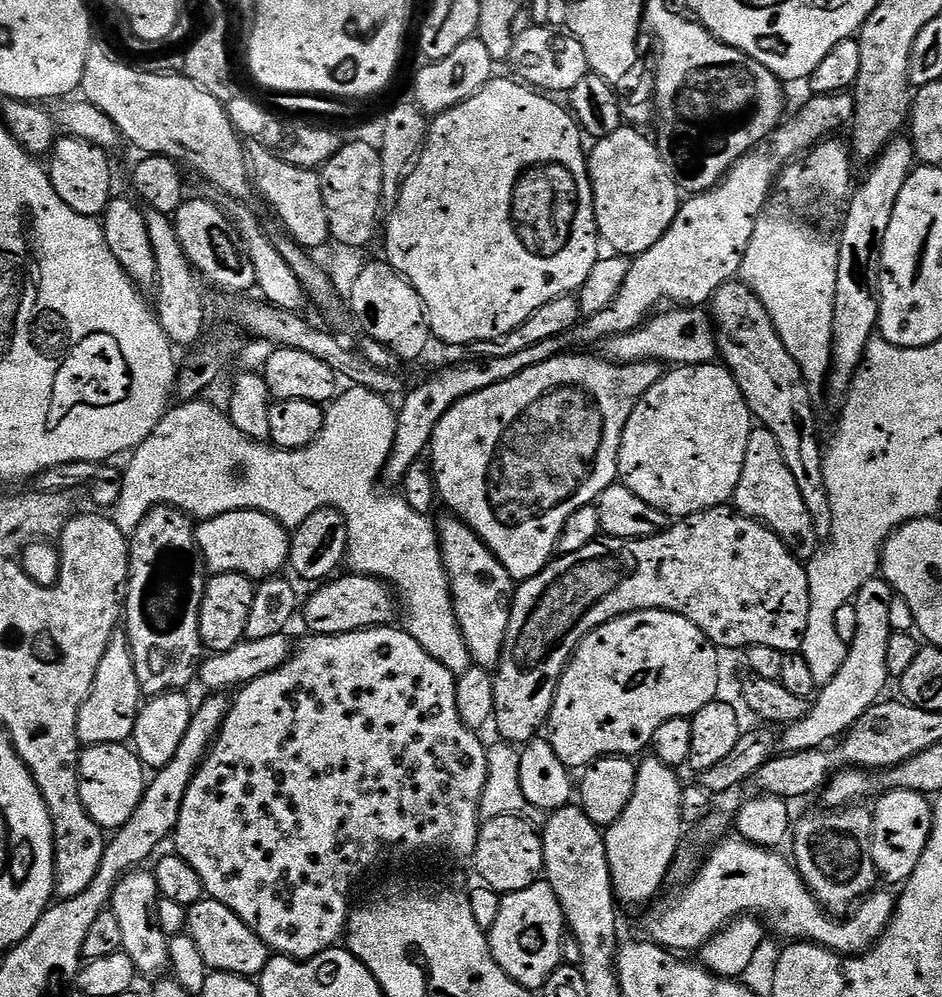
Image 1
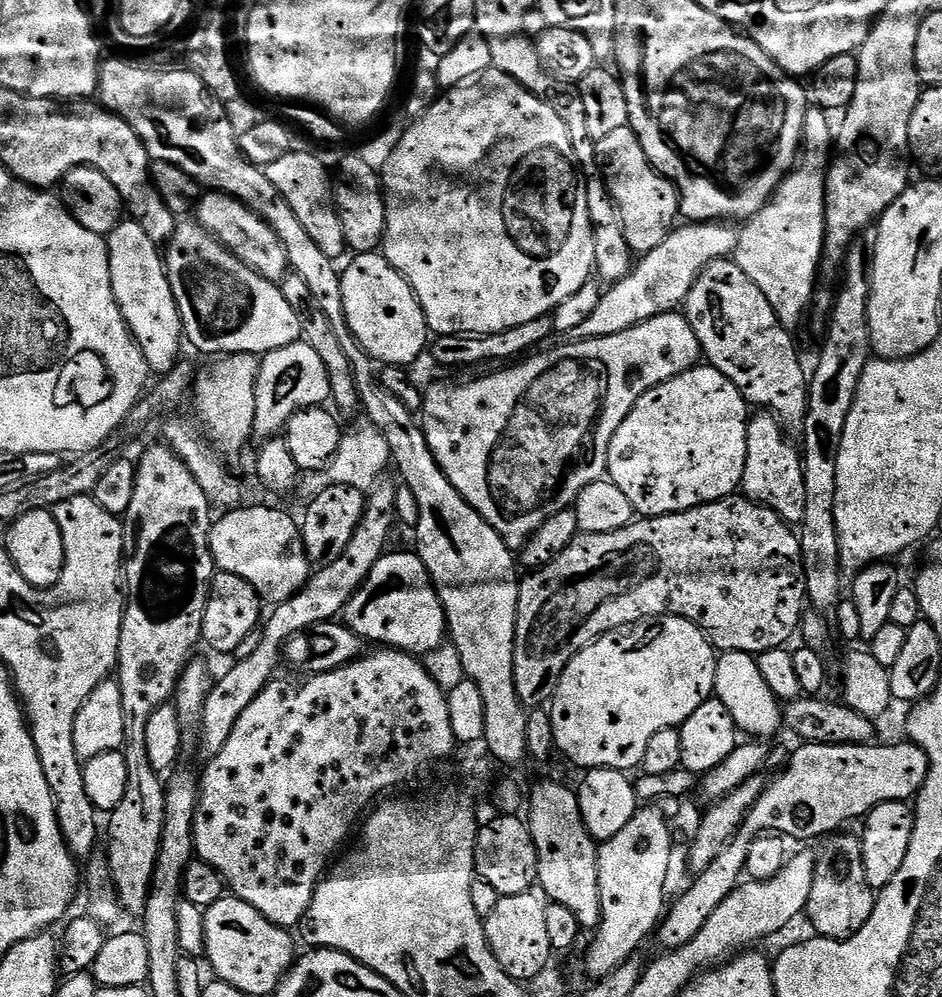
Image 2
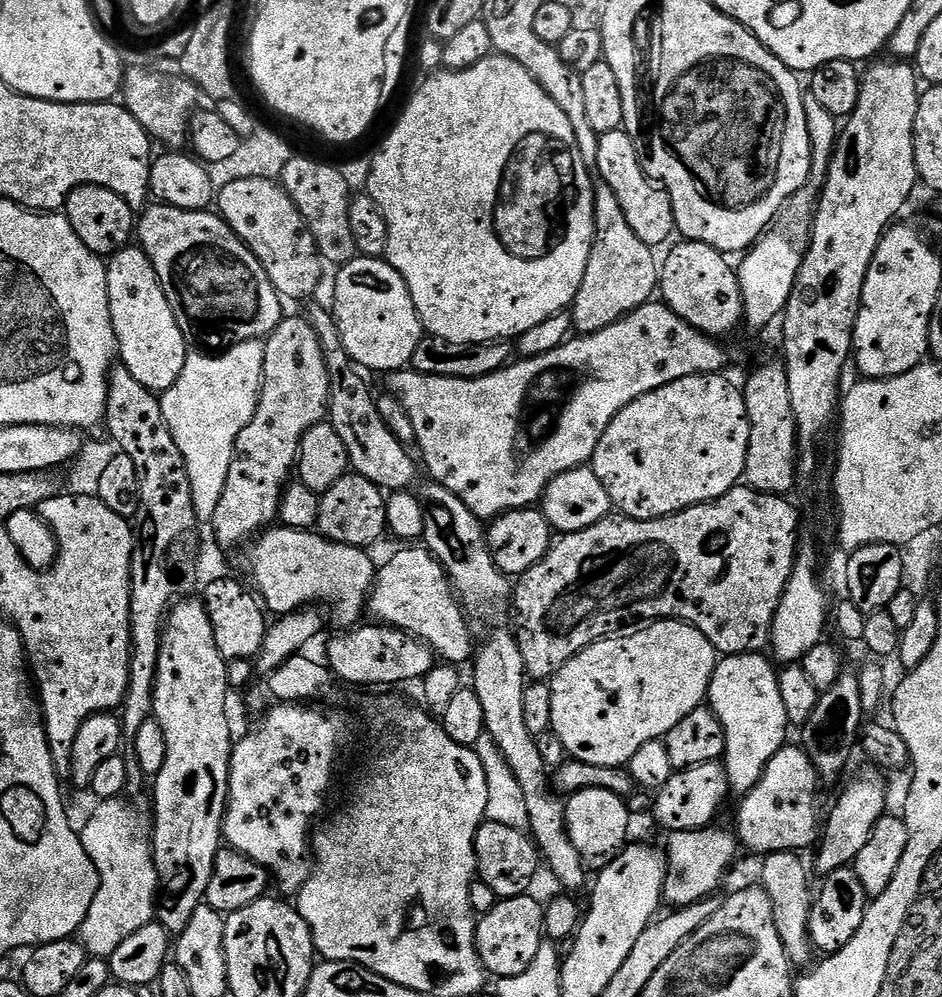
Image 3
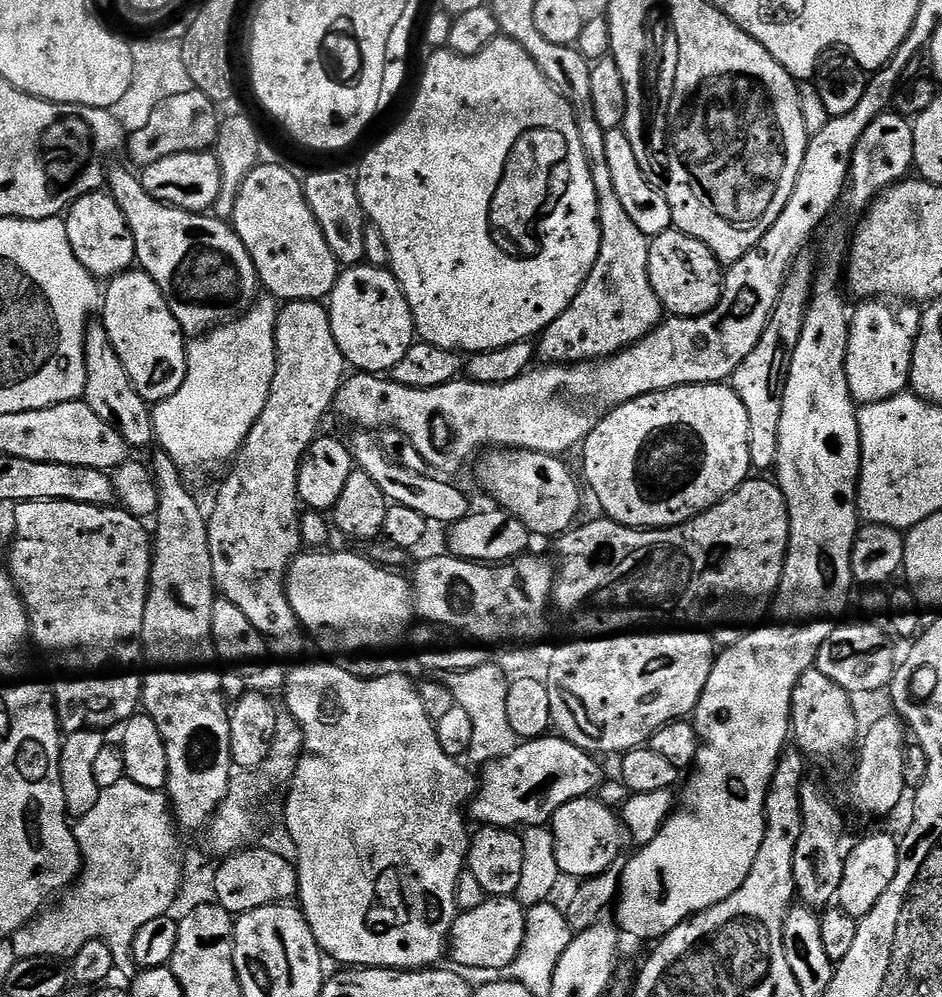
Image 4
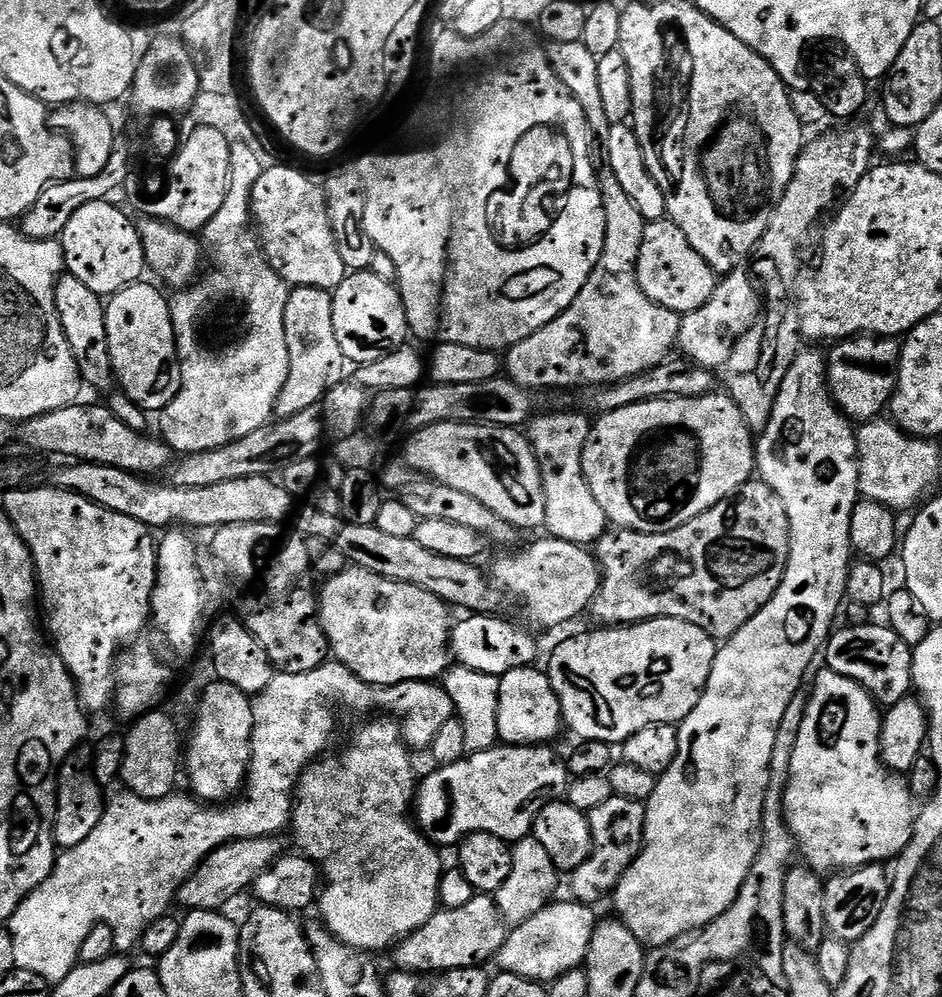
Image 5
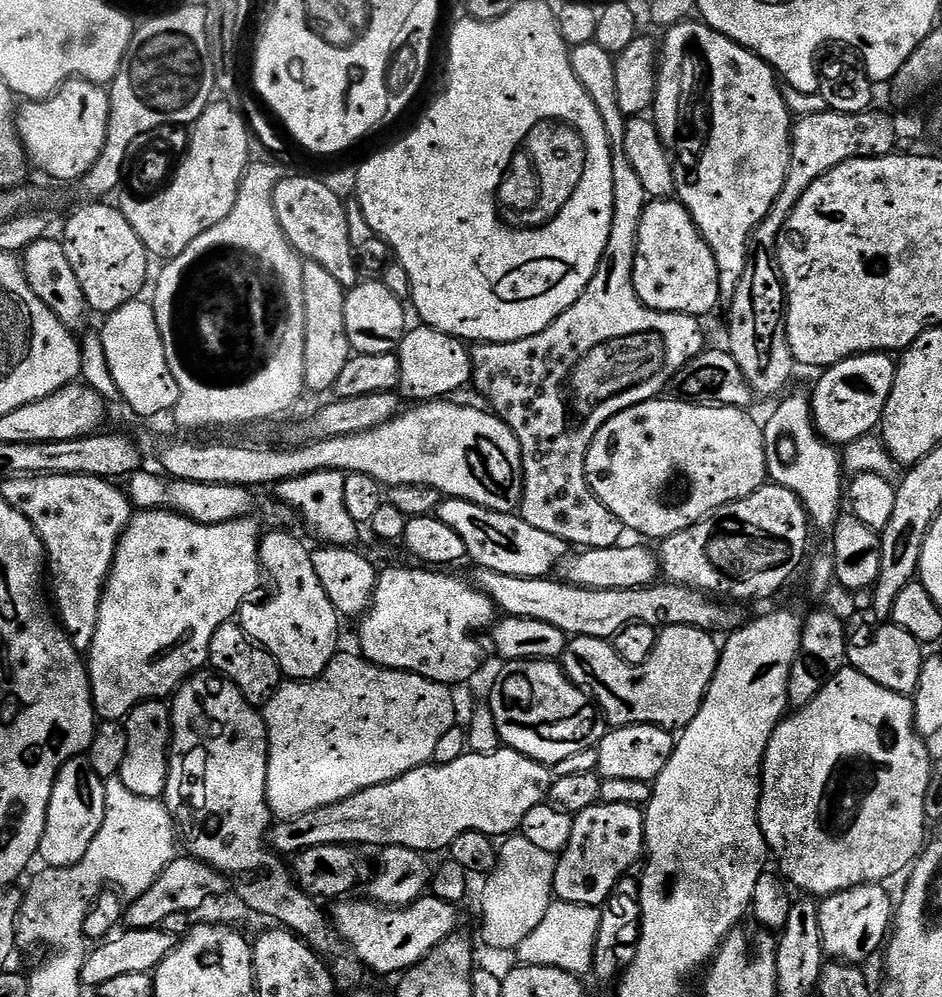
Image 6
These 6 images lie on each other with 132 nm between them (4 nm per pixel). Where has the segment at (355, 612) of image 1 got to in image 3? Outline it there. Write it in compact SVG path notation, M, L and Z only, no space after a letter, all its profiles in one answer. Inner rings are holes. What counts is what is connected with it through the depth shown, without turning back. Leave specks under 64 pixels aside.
M427 547L401 548L404 548L401 552L394 553L384 565L379 565L376 582L368 597L367 611L373 612L379 623L418 637L441 661L453 666L467 665L474 656L474 640L472 644L469 621L448 573Z

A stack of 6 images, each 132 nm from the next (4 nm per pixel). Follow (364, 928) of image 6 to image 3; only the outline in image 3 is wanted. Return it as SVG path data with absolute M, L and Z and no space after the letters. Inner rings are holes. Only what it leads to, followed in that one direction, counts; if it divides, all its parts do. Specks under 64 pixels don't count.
M532 894L523 896L509 896L497 899L496 905L479 917L476 925L476 949L480 955L480 960L484 963L485 969L489 973L493 972L493 977L506 977L522 974L534 961L539 947L546 941L544 928L545 905L536 901Z

